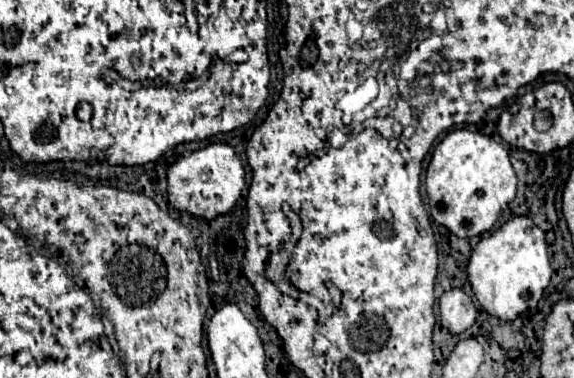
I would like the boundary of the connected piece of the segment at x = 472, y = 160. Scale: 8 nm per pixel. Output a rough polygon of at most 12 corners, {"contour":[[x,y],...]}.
{"contour":[[453,129],[425,173],[431,217],[463,239],[515,199],[503,145]]}

